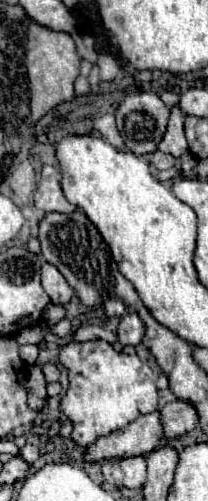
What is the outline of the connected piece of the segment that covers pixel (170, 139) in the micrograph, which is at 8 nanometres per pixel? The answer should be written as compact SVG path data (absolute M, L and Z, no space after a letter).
M172 107L168 129L166 129L164 139L160 141L158 149L162 153L170 153L174 157L182 157L184 153L188 153L188 143L186 143L186 135L184 135L184 115L182 115L180 107Z

